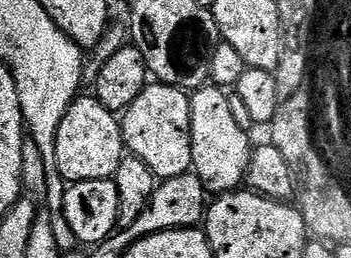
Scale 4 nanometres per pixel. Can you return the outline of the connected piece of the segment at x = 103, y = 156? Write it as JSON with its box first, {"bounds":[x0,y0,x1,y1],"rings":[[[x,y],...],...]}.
{"bounds":[55,97,125,184],"rings":[[[76,97],[65,112],[65,120],[61,120],[61,128],[57,128],[55,155],[61,176],[68,184],[81,180],[114,178],[121,160],[125,157],[120,119],[112,111],[105,109],[98,98],[83,97]]]}

